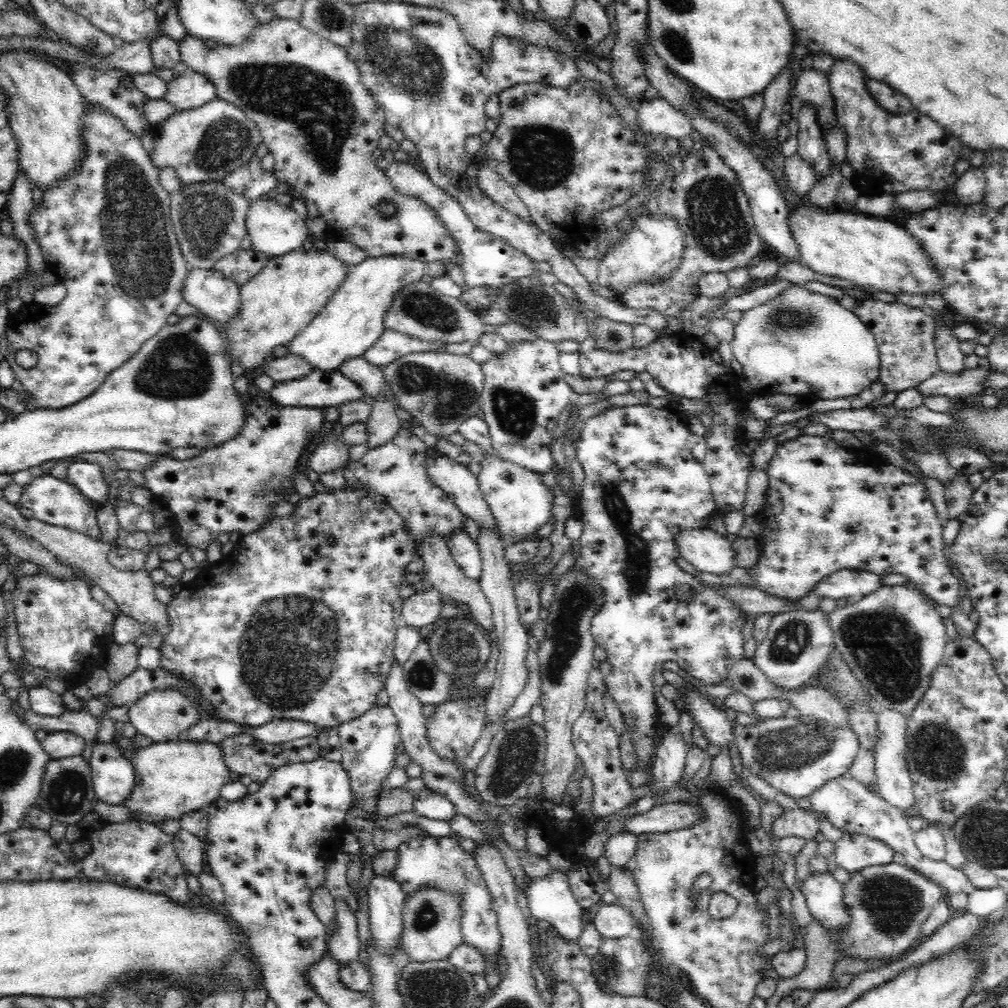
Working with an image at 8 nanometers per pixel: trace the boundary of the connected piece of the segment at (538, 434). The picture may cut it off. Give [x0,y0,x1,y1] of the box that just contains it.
[478,339,572,473]

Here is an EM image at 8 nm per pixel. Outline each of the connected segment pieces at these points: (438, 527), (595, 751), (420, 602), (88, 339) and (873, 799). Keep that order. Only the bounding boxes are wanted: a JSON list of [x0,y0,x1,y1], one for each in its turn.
[[344,427,464,552],[572,665,632,822],[402,590,442,632],[5,101,190,409],[810,776,974,894]]

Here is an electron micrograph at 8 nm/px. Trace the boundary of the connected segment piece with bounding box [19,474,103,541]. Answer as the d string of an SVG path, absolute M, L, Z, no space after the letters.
M50 474L34 477L28 485L24 486L19 502L22 502L23 508L32 511L35 520L84 534L96 541L102 540L102 530L100 530L97 518L99 505L88 502L87 497L72 482L58 479Z

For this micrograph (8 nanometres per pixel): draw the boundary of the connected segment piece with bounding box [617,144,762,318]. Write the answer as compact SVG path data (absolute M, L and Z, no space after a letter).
M710 144L698 150L696 162L686 162L684 174L676 176L672 186L662 190L660 196L649 198L642 214L674 217L683 232L684 252L682 264L667 280L651 284L639 281L618 296L617 302L630 309L652 308L663 316L673 318L682 308L686 308L686 303L696 298L684 292L698 284L701 276L709 272L728 272L731 268L745 267L750 258L761 250L761 238L738 176Z

